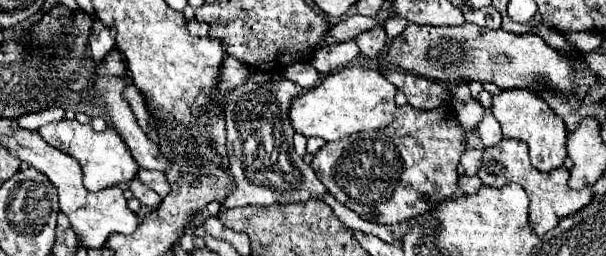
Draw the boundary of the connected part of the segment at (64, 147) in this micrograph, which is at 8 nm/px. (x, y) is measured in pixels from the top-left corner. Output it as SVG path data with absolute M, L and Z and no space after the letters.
M59 120L59 122L51 122L43 128L39 128L39 134L45 138L45 142L49 142L53 148L71 154L71 158L75 158L81 164L83 170L83 182L85 188L89 192L97 192L121 182L129 182L135 178L139 166L135 162L135 158L129 154L125 142L119 138L119 134L111 128L103 130L103 132L95 132L91 128L91 124L79 124L77 120Z

